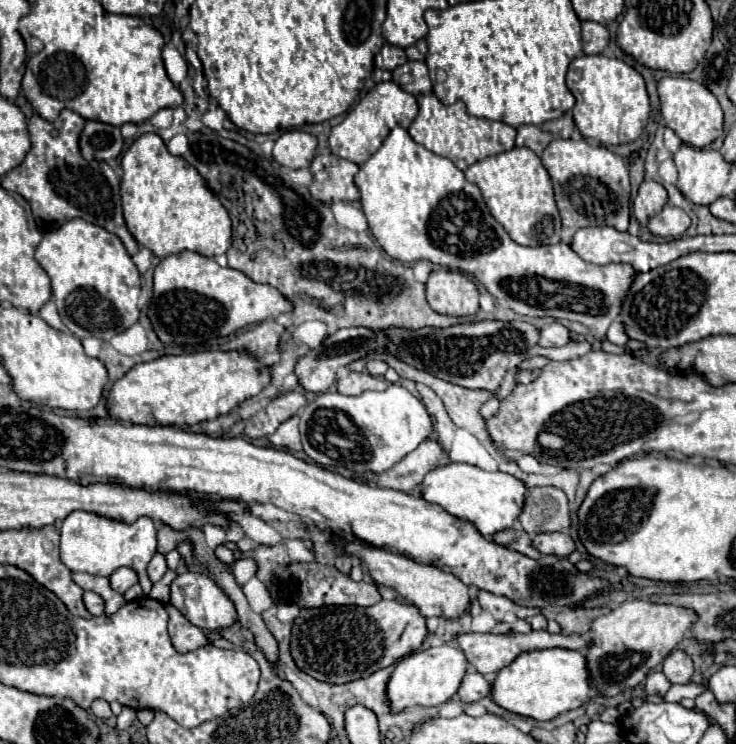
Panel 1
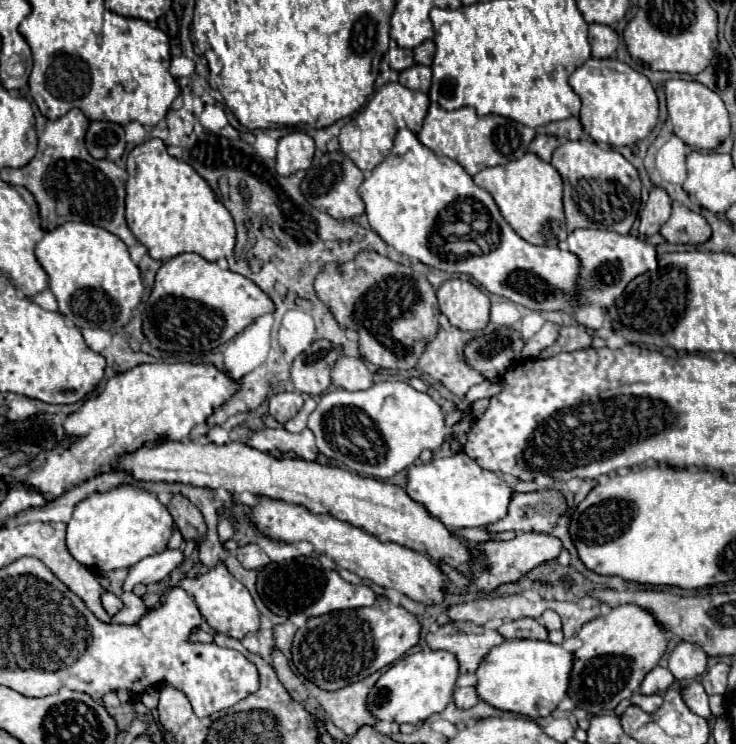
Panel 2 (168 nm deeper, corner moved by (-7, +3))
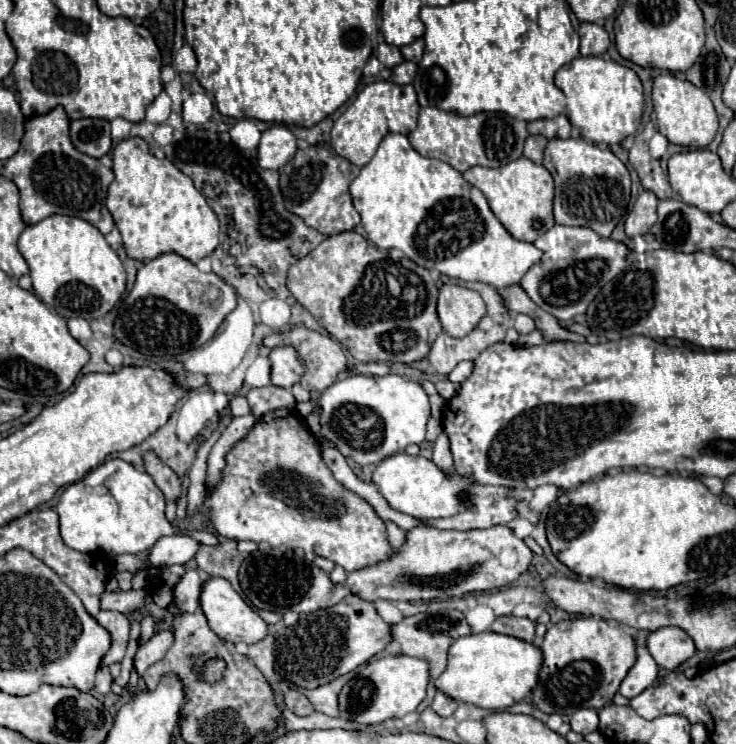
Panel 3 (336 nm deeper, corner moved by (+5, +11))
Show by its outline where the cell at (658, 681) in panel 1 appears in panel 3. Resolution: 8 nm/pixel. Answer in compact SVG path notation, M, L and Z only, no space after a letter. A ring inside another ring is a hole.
M644 644L636 646L636 662L634 666L628 670L626 678L620 684L620 694L626 698L634 698L638 696L642 690L650 688L658 678L658 664L654 662L654 658L650 656L648 648Z

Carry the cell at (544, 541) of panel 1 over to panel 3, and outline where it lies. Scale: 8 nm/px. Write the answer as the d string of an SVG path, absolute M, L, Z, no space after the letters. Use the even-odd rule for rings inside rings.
M418 526L406 532L404 544L396 548L388 560L380 560L368 568L350 572L344 586L368 602L378 598L406 602L448 600L470 592L502 588L526 572L530 560L532 550L506 526L468 532Z

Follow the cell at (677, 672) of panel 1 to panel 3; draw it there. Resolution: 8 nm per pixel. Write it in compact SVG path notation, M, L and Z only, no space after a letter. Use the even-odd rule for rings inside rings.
M674 626L650 632L646 638L646 648L656 660L656 664L666 670L678 668L696 652L692 638L684 630Z

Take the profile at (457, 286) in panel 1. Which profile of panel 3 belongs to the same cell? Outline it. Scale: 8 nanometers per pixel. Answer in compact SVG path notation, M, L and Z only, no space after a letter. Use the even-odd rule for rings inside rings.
M444 284L440 288L438 316L444 332L452 338L462 338L470 334L484 314L486 304L478 292L456 284Z

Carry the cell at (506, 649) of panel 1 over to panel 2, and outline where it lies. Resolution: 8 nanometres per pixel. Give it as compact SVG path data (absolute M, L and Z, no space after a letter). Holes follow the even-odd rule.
M450 622L434 632L428 632L426 642L432 650L448 650L460 662L460 674L476 672L484 656L504 642L496 630L476 626L474 622Z

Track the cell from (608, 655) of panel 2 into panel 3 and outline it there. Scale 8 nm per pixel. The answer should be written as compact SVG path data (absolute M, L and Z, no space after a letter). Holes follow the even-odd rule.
M596 616L568 618L558 624L552 624L548 628L548 632L544 634L540 650L542 650L544 660L542 660L542 668L538 674L538 684L532 690L532 704L546 714L562 712L566 716L572 716L580 708L594 708L594 710L604 708L606 704L612 702L614 694L618 692L620 682L624 680L628 670L636 662L634 638L630 634L626 634L620 626L610 626L608 622L604 622L602 618L596 618Z

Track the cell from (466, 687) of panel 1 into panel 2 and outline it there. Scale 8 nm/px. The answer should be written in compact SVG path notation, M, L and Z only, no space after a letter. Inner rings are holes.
M462 686L462 688L458 688L458 690L454 692L452 700L454 700L454 704L456 704L458 708L472 708L474 704L480 702L480 696L478 696L478 692L476 692L476 686Z

